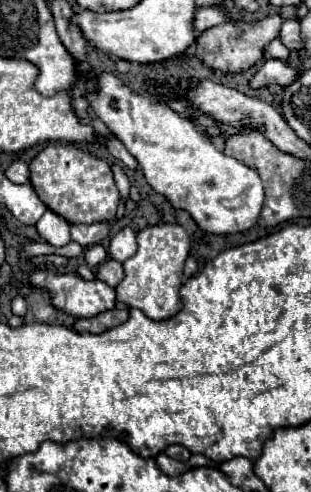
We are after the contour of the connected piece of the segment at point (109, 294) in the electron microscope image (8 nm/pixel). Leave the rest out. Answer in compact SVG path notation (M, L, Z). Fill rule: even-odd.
M37 269L23 279L47 287L51 303L75 317L95 317L103 311L115 309L115 289L99 279L85 281L79 275L55 275L45 269Z

